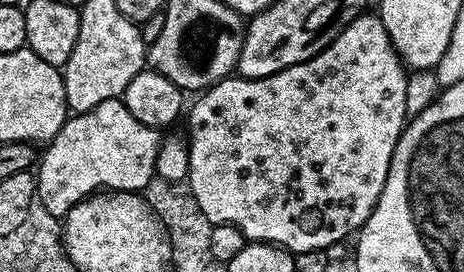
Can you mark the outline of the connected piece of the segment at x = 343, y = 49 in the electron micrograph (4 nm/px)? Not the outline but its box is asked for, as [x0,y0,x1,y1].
[187,16,408,254]

